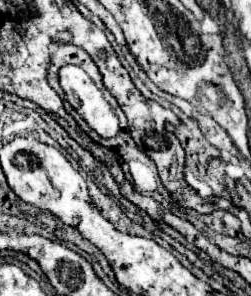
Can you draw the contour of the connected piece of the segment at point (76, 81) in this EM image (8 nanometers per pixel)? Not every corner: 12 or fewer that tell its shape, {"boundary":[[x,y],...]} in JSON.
{"boundary":[[74,64],[58,72],[70,106],[102,138],[120,132],[110,104]]}

